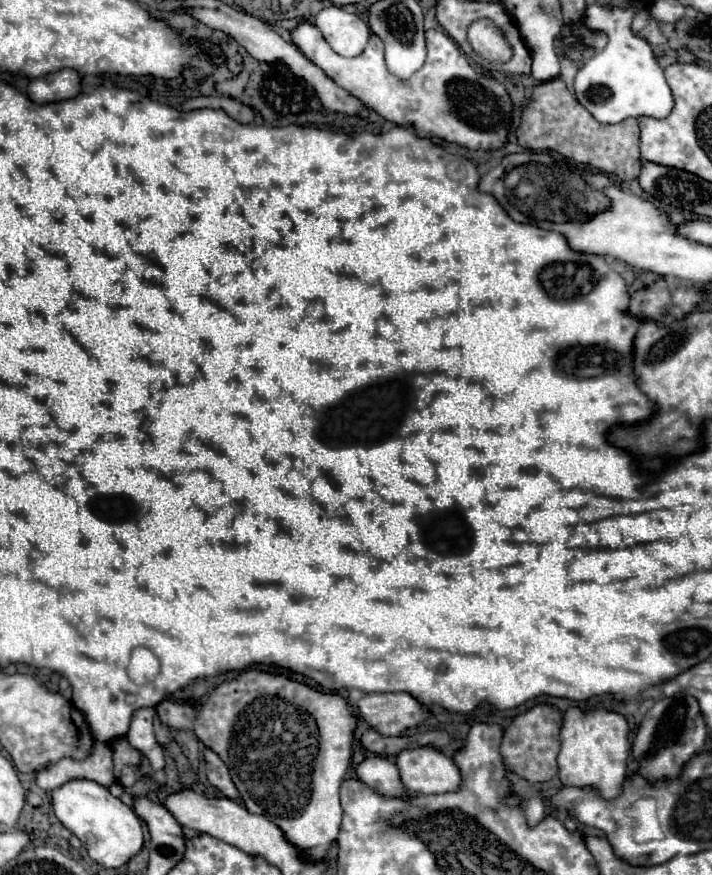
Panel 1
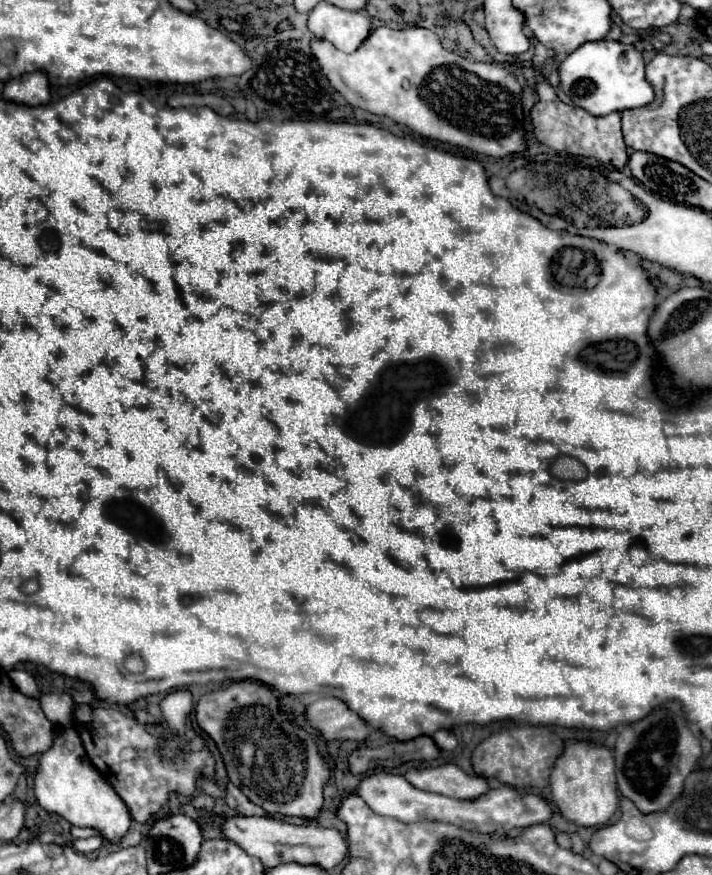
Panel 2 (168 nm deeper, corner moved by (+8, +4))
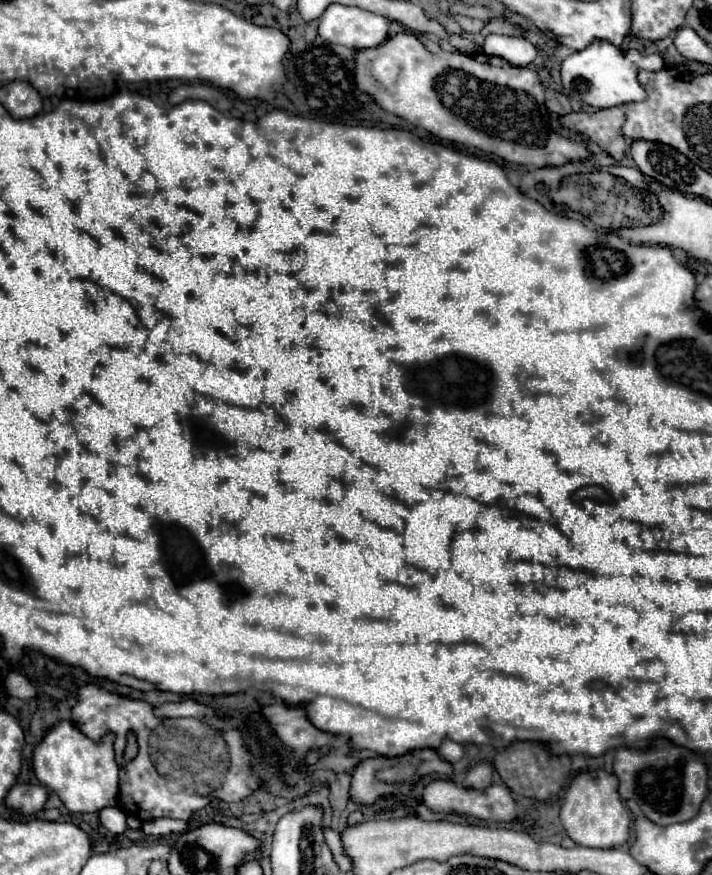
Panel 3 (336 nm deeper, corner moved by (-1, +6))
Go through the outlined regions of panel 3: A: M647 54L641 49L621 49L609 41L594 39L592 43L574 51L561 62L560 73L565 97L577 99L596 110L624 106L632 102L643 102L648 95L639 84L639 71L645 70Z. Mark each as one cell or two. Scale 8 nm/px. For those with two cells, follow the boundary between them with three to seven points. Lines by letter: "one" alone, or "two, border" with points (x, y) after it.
A: one

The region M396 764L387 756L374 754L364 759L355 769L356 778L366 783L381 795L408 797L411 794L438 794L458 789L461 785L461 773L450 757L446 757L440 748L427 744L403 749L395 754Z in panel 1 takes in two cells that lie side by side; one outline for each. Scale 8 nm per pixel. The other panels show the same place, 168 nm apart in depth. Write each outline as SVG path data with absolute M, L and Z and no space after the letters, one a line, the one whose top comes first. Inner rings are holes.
M427 744L395 754L400 780L409 794L438 794L458 789L461 773L440 748Z
M374 754L364 759L357 765L354 775L381 795L410 796L409 791L402 785L396 764L387 756Z

